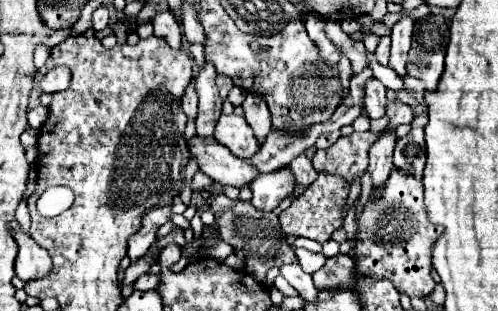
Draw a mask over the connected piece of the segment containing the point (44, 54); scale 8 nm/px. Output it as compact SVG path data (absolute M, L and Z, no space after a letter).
M38 45L36 51L34 51L34 65L36 65L38 69L42 69L42 67L46 65L48 59L50 59L50 47L46 47L46 45Z

